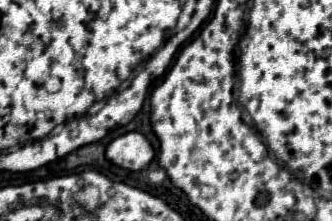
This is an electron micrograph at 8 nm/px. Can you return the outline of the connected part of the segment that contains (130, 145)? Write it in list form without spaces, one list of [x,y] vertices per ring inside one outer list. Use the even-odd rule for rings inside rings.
[[[127,132],[111,140],[105,156],[125,170],[143,170],[155,158],[155,150],[141,132]]]

